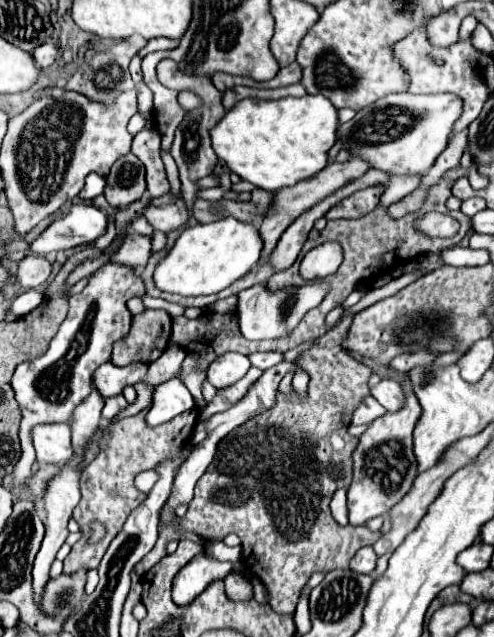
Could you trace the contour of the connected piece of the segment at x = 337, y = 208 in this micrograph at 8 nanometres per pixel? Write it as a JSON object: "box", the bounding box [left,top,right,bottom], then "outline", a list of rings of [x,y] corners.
{"box":[327,184,385,220],"outline":[[[385,184],[381,186],[373,186],[373,188],[365,188],[361,192],[351,194],[349,198],[343,198],[341,202],[337,202],[327,214],[327,220],[339,220],[339,218],[361,218],[365,214],[369,214],[377,204],[379,198],[385,192]]]}

